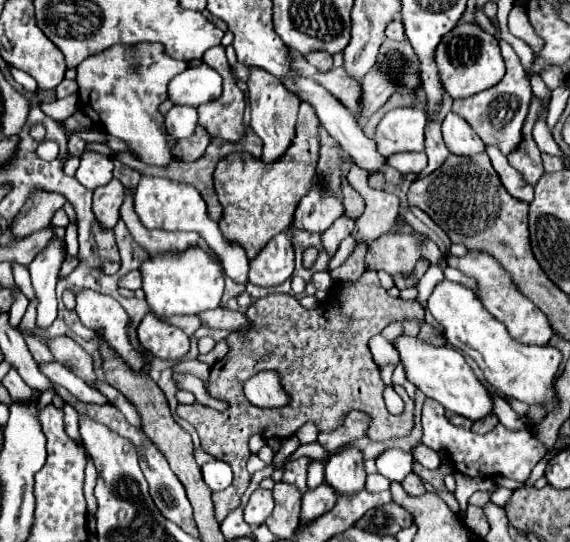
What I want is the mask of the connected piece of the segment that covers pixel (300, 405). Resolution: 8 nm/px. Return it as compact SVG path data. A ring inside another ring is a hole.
M365 272L355 284L341 284L339 288L339 298L335 298L335 304L321 304L317 310L305 310L303 306L299 306L299 300L295 296L289 294L269 294L265 298L261 298L259 302L255 302L253 306L249 306L247 310L247 320L249 320L249 328L241 334L233 334L229 336L229 344L231 350L229 354L219 360L209 374L209 380L205 382L205 388L209 392L211 398L223 398L229 402L229 408L225 412L217 412L213 408L207 408L197 402L191 405L180 404L177 407L177 414L187 420L199 434L201 438L201 448L227 462L233 470L233 484L221 492L213 492L213 504L215 504L215 518L221 524L225 520L225 516L229 512L233 512L241 504L241 496L247 490L249 482L251 482L251 474L247 472L245 464L249 458L249 448L247 448L247 440L251 434L261 434L263 438L289 438L291 434L297 432L297 428L301 428L301 424L305 424L307 420L317 422L321 432L329 432L333 428L337 428L341 424L341 416L345 416L345 412L349 410L361 410L365 414L369 414L371 422L367 428L367 436L371 440L385 440L385 438L393 438L393 436L405 436L411 432L414 420L414 401L407 396L403 386L395 386L395 392L403 398L405 402L405 412L399 416L393 416L387 412L385 402L383 402L383 390L385 390L385 382L379 376L379 370L371 358L369 352L369 338L377 332L381 332L387 324L395 322L395 320L405 320L405 318L413 318L413 320L421 320L421 332L419 336L423 340L429 340L433 344L447 344L445 336L433 326L425 324L423 320L423 308L419 302L413 300L401 300L401 298L391 298L387 294L387 290L383 290L383 286L379 284L377 272ZM263 370L275 370L279 374L281 386L285 388L287 396L289 396L289 404L283 408L257 408L253 406L243 392L243 382L249 380L251 376L263 372Z

